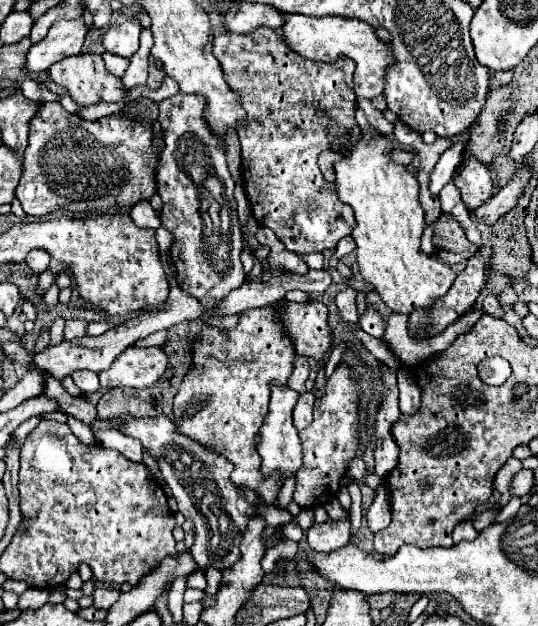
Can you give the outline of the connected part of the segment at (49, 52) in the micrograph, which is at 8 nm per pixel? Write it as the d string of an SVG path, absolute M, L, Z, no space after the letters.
M60 20L50 26L44 40L34 44L26 54L24 68L28 72L48 70L54 62L78 54L86 36L84 20Z

